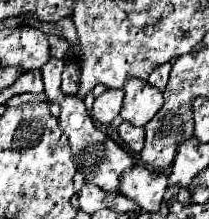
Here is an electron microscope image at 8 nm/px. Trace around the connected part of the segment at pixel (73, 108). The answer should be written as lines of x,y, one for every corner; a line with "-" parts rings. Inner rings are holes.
50,59
46,65
42,65
42,77
44,77
44,93
48,95
48,101
58,103
62,107
62,113
58,117
60,121
60,129
68,135
70,147
72,147
72,157
76,161
78,171
84,175
84,183
92,183
98,185
100,189
108,191
108,193
118,193
118,185
120,185
120,175
126,169
134,167
134,159
128,151
120,149
120,145
116,145
108,135
104,135
90,119
88,111
84,109
84,101
70,95
66,97
60,89
60,73
62,73
64,61
62,59

